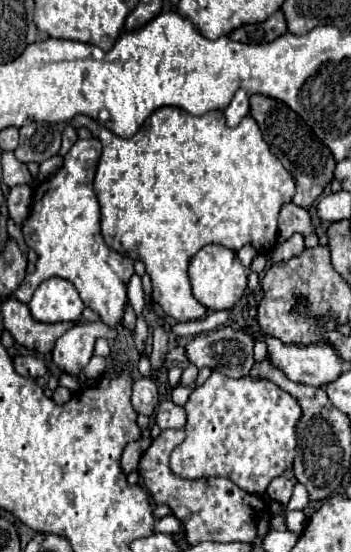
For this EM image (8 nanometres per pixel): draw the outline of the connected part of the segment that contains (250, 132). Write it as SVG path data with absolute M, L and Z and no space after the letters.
M161 107L147 117L133 137L123 139L111 133L111 139L107 141L105 133L109 131L91 117L77 115L71 125L95 127L95 135L103 145L93 187L101 205L101 233L105 243L117 253L145 263L145 271L153 283L153 299L169 317L189 321L201 319L207 313L193 297L187 277L187 263L201 247L217 243L231 251L239 251L243 245L253 245L259 253L267 253L275 247L277 213L283 203L291 201L295 181L267 149L267 143L251 117L245 117L235 129L231 129L225 125L225 117L217 109L195 117L177 107Z

